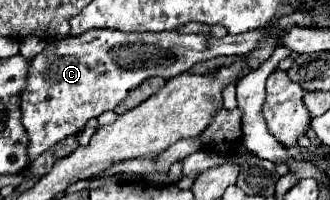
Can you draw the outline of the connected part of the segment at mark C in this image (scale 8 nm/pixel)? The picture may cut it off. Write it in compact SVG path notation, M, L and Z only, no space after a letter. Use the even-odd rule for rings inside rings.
M89 29L81 35L49 43L43 53L33 57L27 89L21 93L23 125L29 135L29 159L37 159L67 135L77 135L91 117L113 111L145 79L153 75L171 79L185 73L191 65L217 55L249 55L257 45L267 41L267 35L265 29L225 35L223 39L211 33L121 33L113 29Z

